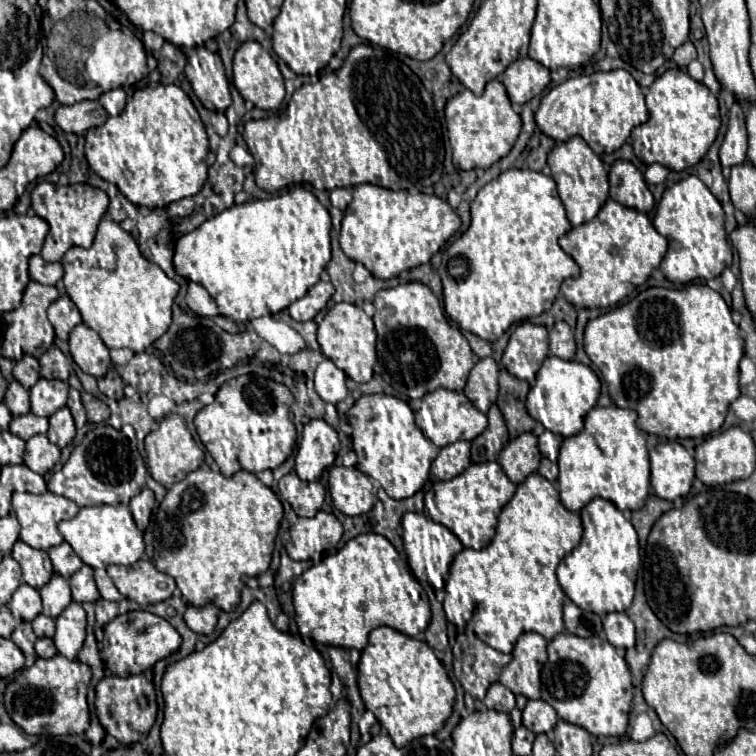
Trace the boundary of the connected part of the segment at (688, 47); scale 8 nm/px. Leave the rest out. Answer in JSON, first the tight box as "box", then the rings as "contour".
{"box":[672,40,696,68],"contour":[[[690,40],[684,42],[684,44],[674,52],[674,56],[672,56],[672,60],[674,60],[680,68],[686,68],[694,58],[696,58],[696,48],[694,48],[694,44],[692,44]]]}

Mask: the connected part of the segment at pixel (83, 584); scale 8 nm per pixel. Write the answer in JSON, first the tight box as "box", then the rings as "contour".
{"box":[70,566,100,604],"contour":[[[82,566],[72,578],[70,578],[70,588],[72,588],[72,600],[78,604],[84,602],[96,602],[100,600],[100,592],[96,588],[96,582],[92,578],[94,570],[90,566]]]}

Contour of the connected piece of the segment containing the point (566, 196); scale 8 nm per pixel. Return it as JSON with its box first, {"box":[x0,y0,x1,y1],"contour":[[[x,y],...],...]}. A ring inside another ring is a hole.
{"box":[548,136,608,226],"contour":[[[574,136],[568,142],[558,144],[548,154],[548,166],[552,170],[552,178],[558,186],[558,194],[566,208],[570,224],[580,226],[592,220],[592,216],[596,216],[596,212],[600,212],[600,208],[604,206],[604,200],[608,200],[608,174],[604,170],[602,160],[590,150],[590,146],[580,136]]]}

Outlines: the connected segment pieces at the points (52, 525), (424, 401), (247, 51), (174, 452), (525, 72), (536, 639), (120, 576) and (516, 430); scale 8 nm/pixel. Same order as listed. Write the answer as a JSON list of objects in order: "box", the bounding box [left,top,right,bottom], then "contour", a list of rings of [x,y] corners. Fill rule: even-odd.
[{"box":[12,492,78,550],"contour":[[[16,492],[16,496],[12,496],[12,510],[22,526],[20,540],[32,548],[48,550],[64,540],[58,532],[58,522],[72,518],[68,514],[72,510],[78,510],[78,506],[72,500],[56,496],[52,492]]]},{"box":[409,388,488,448],"contour":[[[438,388],[426,394],[424,398],[410,400],[409,405],[414,413],[417,426],[440,448],[456,440],[474,440],[488,426],[488,418],[480,410],[476,410],[474,404],[462,392]]]},{"box":[234,40,286,110],"contour":[[[254,40],[244,42],[234,54],[234,86],[244,100],[262,110],[276,110],[286,96],[278,64]]]},{"box":[144,414,204,488],"contour":[[[170,414],[166,416],[158,430],[150,432],[144,438],[144,448],[146,448],[146,456],[148,456],[148,468],[150,474],[156,482],[160,482],[162,486],[170,488],[172,484],[184,480],[184,476],[188,476],[188,472],[194,472],[196,468],[202,466],[204,462],[204,450],[194,442],[194,438],[190,436],[184,420],[178,414]]]},{"box":[500,58,550,104],"contour":[[[520,58],[504,70],[500,82],[504,84],[512,104],[526,104],[548,88],[550,72],[532,58]]]},{"box":[500,634,548,700],"contour":[[[522,634],[512,650],[512,662],[500,674],[500,684],[530,700],[540,698],[540,670],[548,658],[546,646],[548,642],[540,634]]]},{"box":[108,558,176,606],"contour":[[[140,558],[132,566],[108,566],[108,574],[122,596],[142,606],[164,602],[176,590],[174,578],[158,572],[148,558]]]},{"box":[498,370,536,438],"contour":[[[506,370],[500,372],[500,394],[498,394],[498,408],[504,414],[508,432],[512,438],[532,432],[536,420],[532,420],[526,412],[526,394],[530,386],[524,380],[510,376]]]}]

